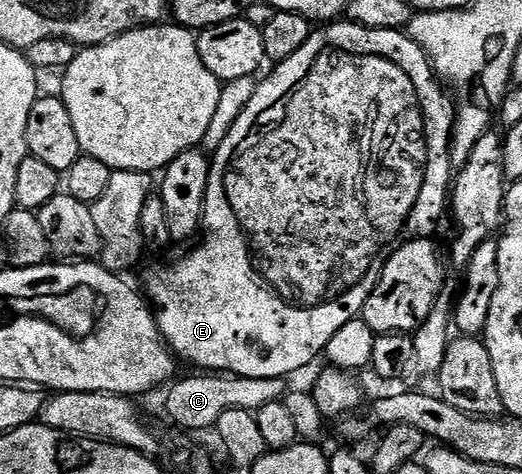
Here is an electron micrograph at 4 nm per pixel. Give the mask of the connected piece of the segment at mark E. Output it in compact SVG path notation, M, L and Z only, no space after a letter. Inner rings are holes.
M326 41L326 45L322 45L322 53L318 53L318 57L314 57L314 61L310 61L310 69L306 69L306 73L302 73L302 81L298 81L298 85L294 85L294 89L290 89L290 93L286 93L286 101L254 101L248 99L248 107L244 107L240 119L236 119L236 123L232 123L232 131L228 131L224 143L220 143L220 147L213 150L212 153L210 178L208 179L208 191L206 192L206 206L202 212L202 223L200 226L201 232L203 234L206 232L206 242L203 245L196 246L187 257L180 258L175 265L162 265L159 269L152 270L146 277L144 293L152 306L153 312L156 314L158 330L162 332L162 338L166 340L167 345L181 360L183 357L184 360L191 361L194 365L199 365L202 368L199 370L217 371L219 374L233 375L238 378L289 378L297 369L302 369L305 365L312 364L317 357L321 358L326 345L332 339L332 335L336 335L336 331L340 331L340 327L344 327L344 323L355 320L361 314L368 295L372 295L372 291L378 282L378 276L382 274L382 268L386 266L386 260L405 241L412 241L416 237L429 238L431 236L430 232L437 227L438 220L442 217L442 212L447 212L448 194L452 188L450 139L453 127L454 117L452 116L451 94L448 92L447 86L440 80L438 74L430 68L430 61L427 58L424 58L422 61L406 61L406 69L402 69L402 65L398 65L398 61L394 61L394 57L386 57L386 53L354 53L354 49L338 49L338 45L330 45L330 41ZM414 69L422 69L422 77L414 77Z

